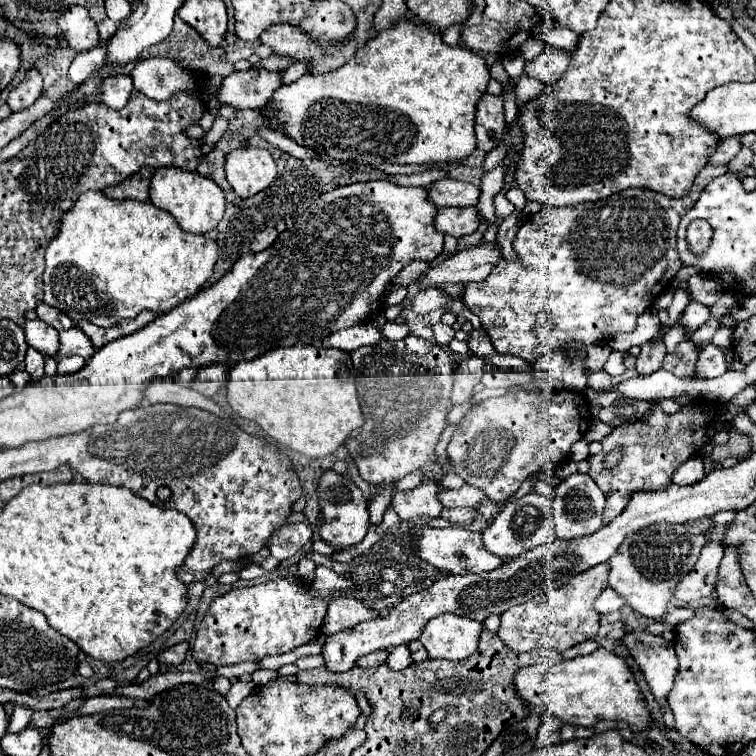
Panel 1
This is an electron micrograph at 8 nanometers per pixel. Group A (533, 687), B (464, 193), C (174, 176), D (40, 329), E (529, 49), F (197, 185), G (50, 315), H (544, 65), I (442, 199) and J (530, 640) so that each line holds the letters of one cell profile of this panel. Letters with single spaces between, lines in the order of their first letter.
A
B I
C F
D
E
G
H
J

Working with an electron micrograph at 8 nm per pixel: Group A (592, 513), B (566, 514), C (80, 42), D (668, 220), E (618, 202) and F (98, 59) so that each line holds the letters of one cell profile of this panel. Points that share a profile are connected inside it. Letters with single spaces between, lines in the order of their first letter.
A B
C
D E
F

